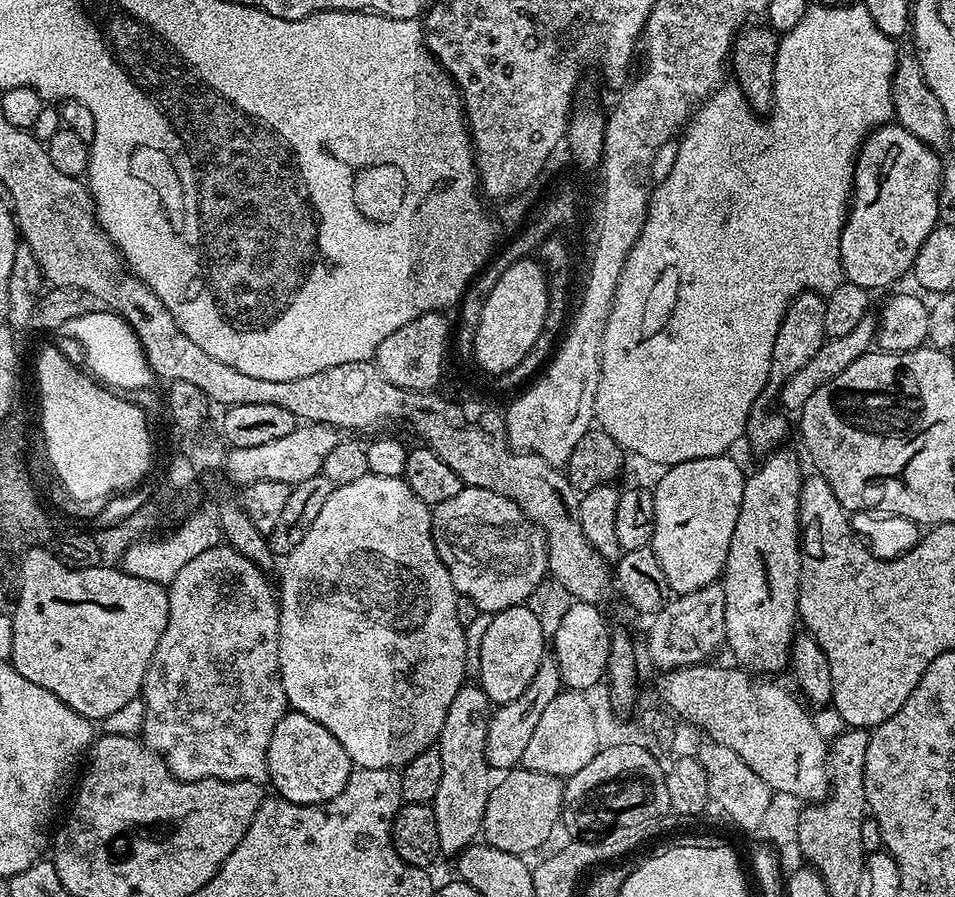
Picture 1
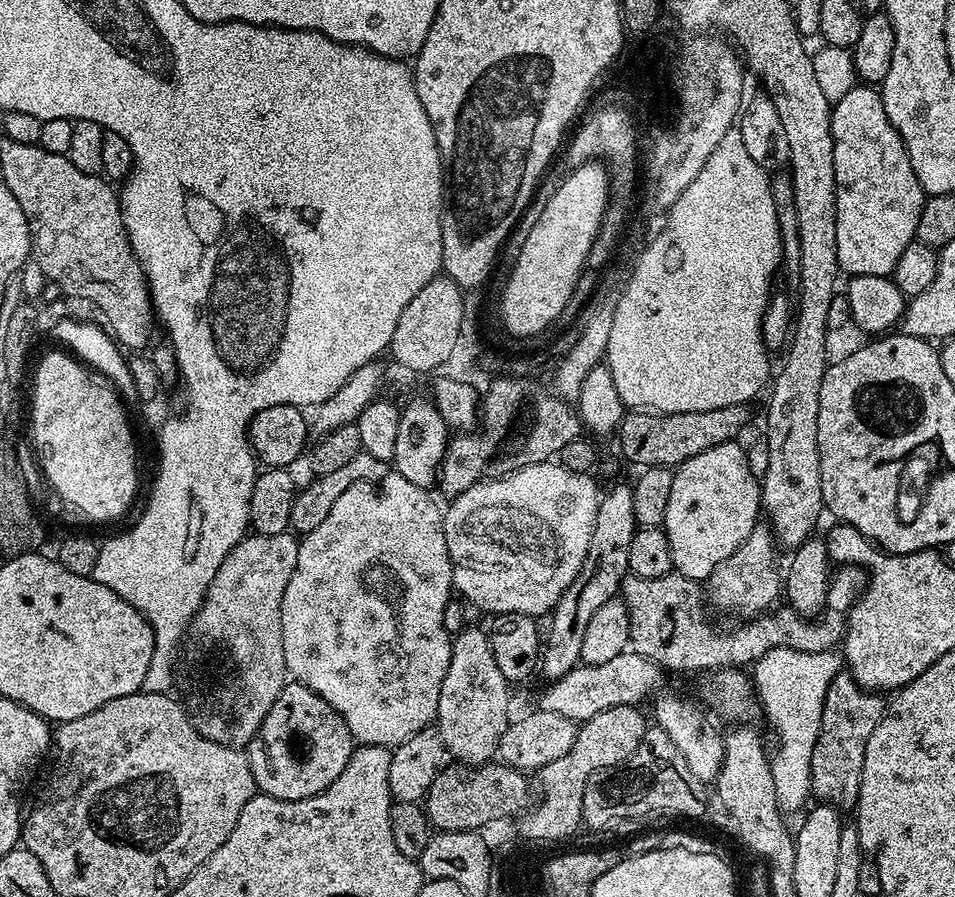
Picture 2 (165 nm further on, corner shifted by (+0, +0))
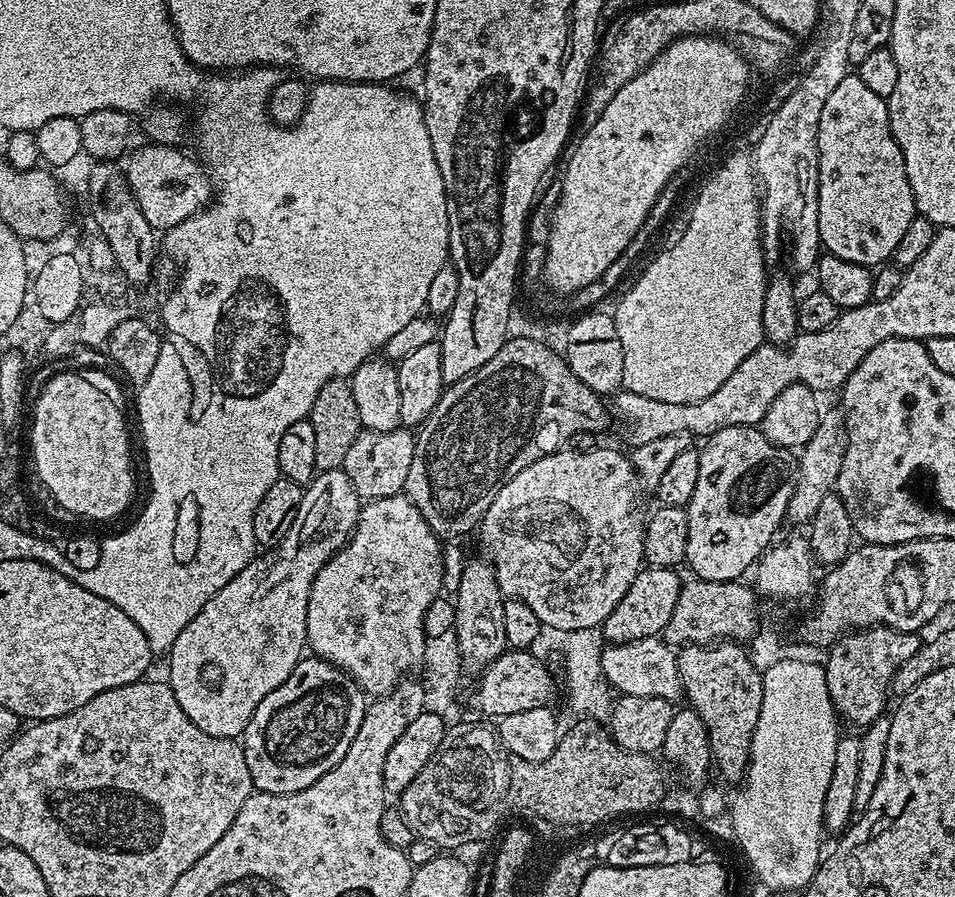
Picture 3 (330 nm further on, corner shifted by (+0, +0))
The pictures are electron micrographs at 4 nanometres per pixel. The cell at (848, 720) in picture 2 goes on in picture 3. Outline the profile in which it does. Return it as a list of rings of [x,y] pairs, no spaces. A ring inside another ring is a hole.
[[[883,626],[844,633],[835,644],[828,648],[829,660],[823,667],[826,674],[826,690],[832,699],[832,706],[837,717],[843,723],[845,720],[846,723],[857,724],[858,729],[864,730],[879,716],[885,715],[886,708],[884,707],[888,704],[894,674],[898,666],[902,666],[902,662],[906,662],[906,658],[910,658],[910,654],[914,654],[920,648],[921,643],[921,637],[915,632],[899,632]]]

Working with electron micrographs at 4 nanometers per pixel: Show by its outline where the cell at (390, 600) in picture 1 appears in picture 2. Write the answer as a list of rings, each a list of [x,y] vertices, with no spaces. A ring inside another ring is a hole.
[[[395,474],[382,477],[379,484],[359,480],[354,486],[350,486],[350,490],[345,490],[338,502],[330,506],[330,514],[326,514],[326,518],[322,518],[322,522],[314,526],[314,530],[303,533],[294,574],[290,574],[290,582],[286,582],[286,594],[282,594],[282,650],[288,675],[295,683],[305,684],[307,688],[326,698],[326,702],[330,702],[330,706],[338,710],[357,745],[373,744],[393,749],[418,734],[418,730],[429,727],[436,718],[438,694],[442,694],[442,678],[446,678],[446,670],[450,666],[453,641],[442,622],[442,614],[446,610],[446,602],[453,599],[454,589],[452,559],[444,537],[442,508],[428,495],[425,489],[414,486],[414,482],[406,482],[406,478]]]

